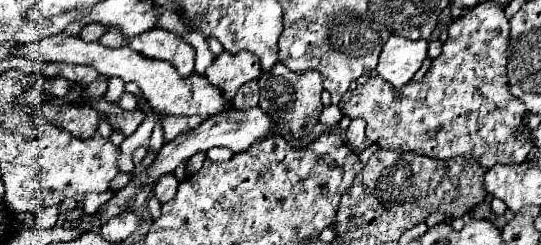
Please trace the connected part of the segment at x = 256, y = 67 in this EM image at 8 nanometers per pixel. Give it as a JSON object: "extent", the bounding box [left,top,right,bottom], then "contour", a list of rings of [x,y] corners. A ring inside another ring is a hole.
{"extent":[206,52,262,108],"contour":[[[222,52],[206,68],[206,78],[210,80],[212,86],[220,88],[228,104],[226,108],[232,106],[238,88],[250,80],[256,80],[260,74],[262,74],[260,62],[250,52],[240,52],[240,54]]]}

